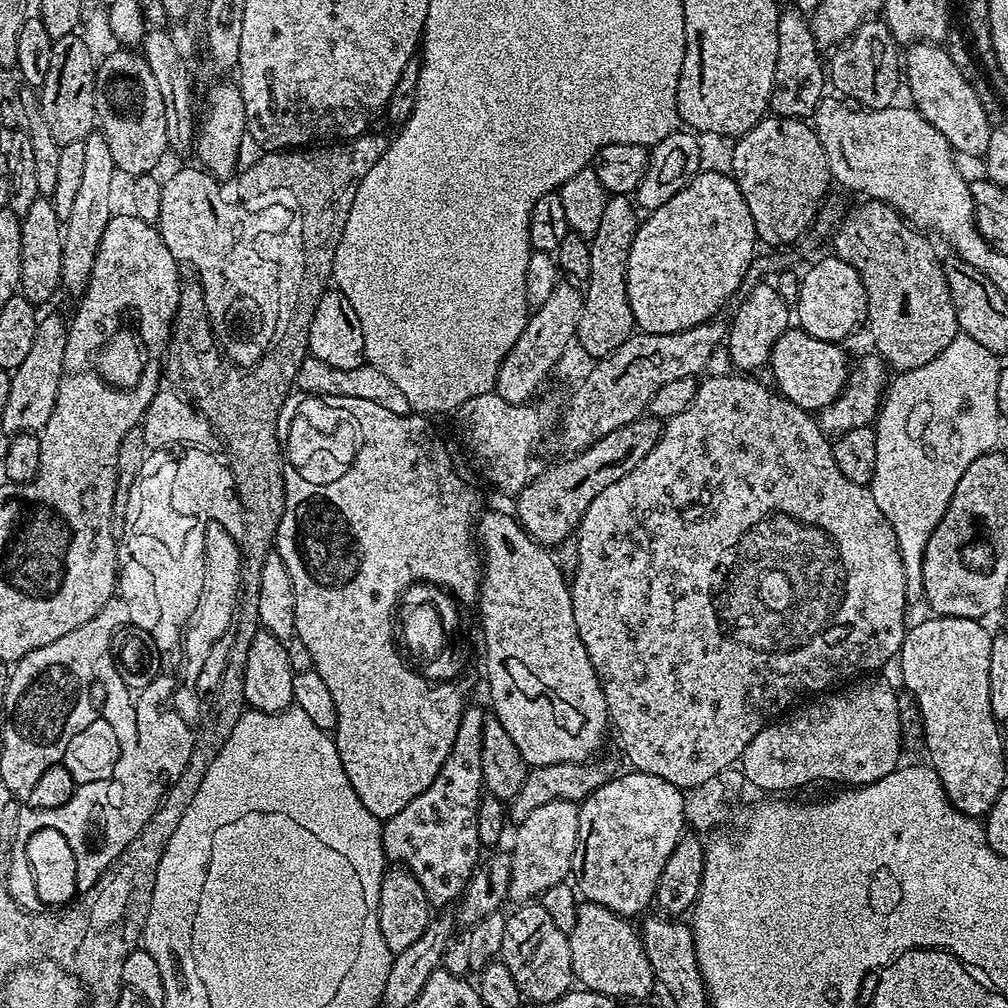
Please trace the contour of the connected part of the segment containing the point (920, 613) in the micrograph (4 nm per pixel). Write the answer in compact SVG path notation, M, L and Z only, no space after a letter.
M957 334L938 358L926 362L926 366L899 373L889 383L876 414L878 462L874 466L870 491L874 502L878 502L878 510L886 514L898 538L902 566L906 570L904 623L908 628L922 626L922 622L930 619L922 574L926 542L930 542L930 534L934 534L938 522L942 522L942 514L946 514L946 506L950 506L950 498L954 498L954 490L958 490L958 481L966 474L966 466L999 445L996 443L1000 440L1002 421L998 408L998 378L1002 364L996 360L999 360L997 353L986 350L986 346L974 342L974 338Z

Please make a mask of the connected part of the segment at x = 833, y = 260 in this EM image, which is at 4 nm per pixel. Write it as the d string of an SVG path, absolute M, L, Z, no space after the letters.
M828 254L825 260L818 261L808 273L803 273L794 316L800 319L797 320L798 326L806 334L823 340L844 342L859 324L861 327L868 319L866 290L862 286L862 278L858 278L858 270L842 262L835 254Z

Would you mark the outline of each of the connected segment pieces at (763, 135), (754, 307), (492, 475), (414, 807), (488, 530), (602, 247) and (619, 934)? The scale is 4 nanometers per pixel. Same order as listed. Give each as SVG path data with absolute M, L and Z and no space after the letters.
M771 114L765 115L747 134L735 141L730 175L738 190L742 190L746 206L750 206L750 218L754 218L757 237L763 243L765 240L772 244L768 246L792 244L803 232L807 233L811 229L820 213L821 204L829 195L828 184L832 180L832 172L826 162L826 150L822 150L822 142L816 136L815 127L808 120L782 118Z
M772 282L754 285L750 291L743 293L742 299L744 301L737 306L736 313L730 316L726 349L728 348L728 356L736 367L733 369L752 374L755 373L755 368L760 368L763 364L765 367L771 361L774 342L778 342L778 338L782 338L782 334L790 327L790 305L784 301Z
M493 390L467 399L454 413L473 466L488 483L496 486L497 490L508 498L514 498L524 489L532 474L532 452L558 420L558 410L556 412L552 405L534 405L530 402L506 402Z
M465 707L462 722L458 726L458 735L454 737L454 746L450 754L446 754L446 762L442 762L438 778L434 778L434 782L430 782L430 786L422 790L422 794L418 794L414 802L410 802L410 806L402 806L398 814L382 824L385 857L407 868L410 874L414 874L414 878L418 878L429 905L436 910L455 905L459 901L464 895L468 879L482 859L482 845L478 838L478 806L485 791L482 778L482 726L485 715L485 709Z
M485 511L479 517L474 532L482 545L482 575L480 577L478 609L480 608L480 624L484 627L484 664L488 667L488 692L492 695L491 711L498 718L498 722L502 722L506 734L510 734L514 746L518 746L518 754L522 754L524 761L531 767L537 768L538 766L565 764L566 762L583 764L591 761L597 755L595 752L604 744L604 731L609 731L610 721L606 698L602 694L602 686L598 682L598 674L590 662L590 654L586 654L586 646L582 646L582 638L578 638L578 625L574 622L572 589L566 579L566 572L558 563L557 557L548 553L551 551L547 547L537 544L534 538L530 538L530 534L526 534L526 530L511 511L487 512Z
M609 195L608 201L606 202L606 208L602 213L602 218L599 219L599 225L597 232L590 237L589 250L590 250L590 272L586 281L586 291L584 292L584 309L582 314L578 318L578 330L576 331L576 340L578 341L578 348L585 352L586 355L592 356L591 358L599 358L602 356L608 356L614 350L618 350L618 346L622 346L622 342L626 342L634 334L636 328L636 319L634 314L630 310L630 298L628 297L628 263L630 262L630 246L634 246L634 238L636 232L640 229L641 217L638 213L638 208L635 203L628 196L613 196Z
M581 903L576 910L574 930L568 932L573 977L579 987L620 1000L644 1000L657 987L644 944L635 924L627 916L614 914L606 906Z

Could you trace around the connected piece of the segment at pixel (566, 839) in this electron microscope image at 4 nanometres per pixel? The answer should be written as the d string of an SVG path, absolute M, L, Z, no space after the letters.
M575 800L546 802L538 810L530 810L524 820L519 821L516 841L510 847L512 869L508 886L508 900L527 904L543 897L544 891L555 884L563 884L572 871L572 859L578 838L580 810Z

